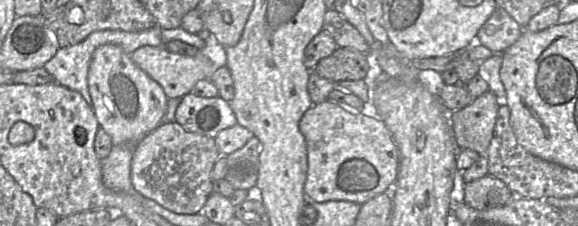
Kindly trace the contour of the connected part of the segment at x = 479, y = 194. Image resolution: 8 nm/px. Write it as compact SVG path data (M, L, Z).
M486 176L464 183L464 203L476 210L503 206L515 198L511 189L500 179Z

